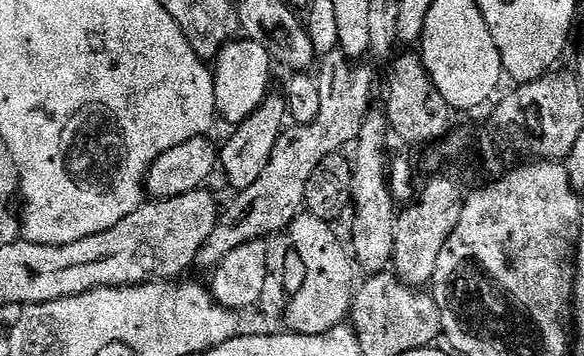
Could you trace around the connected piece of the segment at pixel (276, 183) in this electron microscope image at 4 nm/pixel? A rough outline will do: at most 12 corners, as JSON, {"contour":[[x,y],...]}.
{"contour":[[342,49],[317,65],[321,111],[284,128],[201,247],[214,267],[290,230],[313,171],[372,112],[375,73]]}

